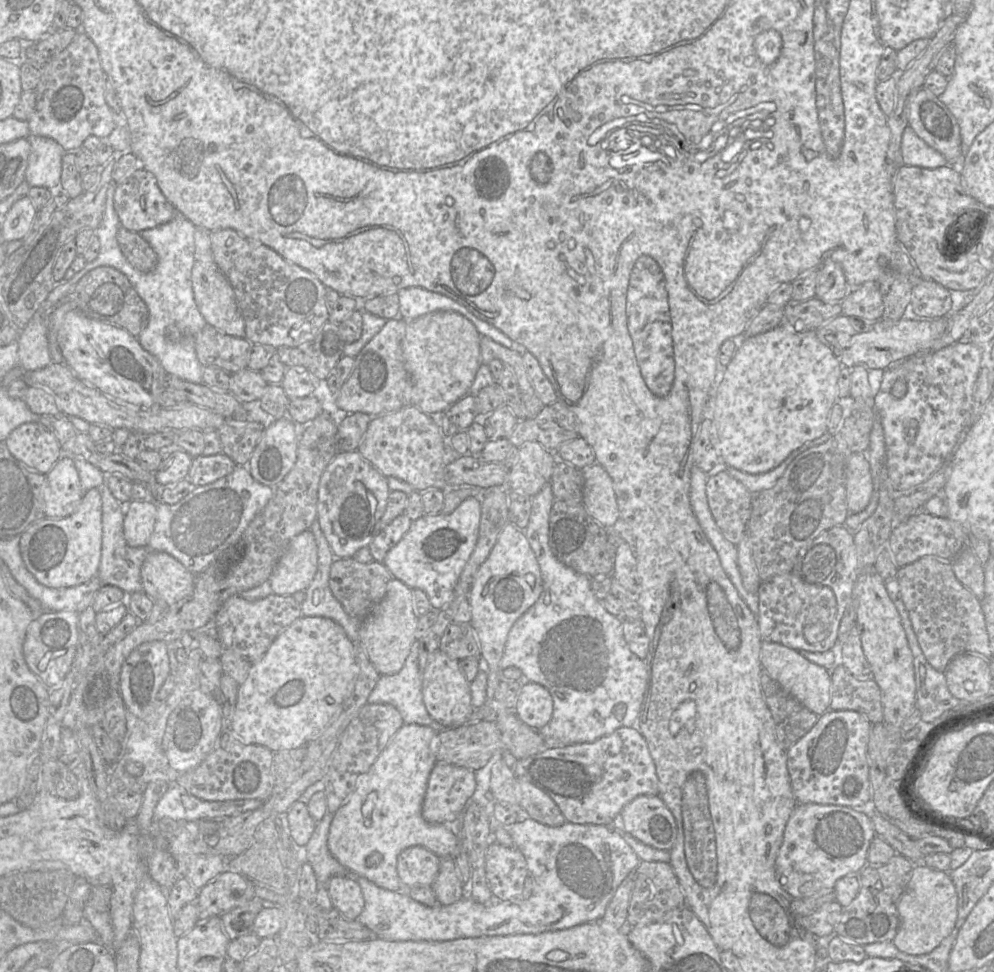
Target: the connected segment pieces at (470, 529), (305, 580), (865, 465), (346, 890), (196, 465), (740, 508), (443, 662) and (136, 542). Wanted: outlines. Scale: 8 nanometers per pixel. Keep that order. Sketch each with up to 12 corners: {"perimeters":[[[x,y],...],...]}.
{"perimeters":[[[481,505],[423,515],[382,562],[438,611],[477,542]],[[310,530],[296,535],[270,578],[274,594],[305,591],[317,571]],[[867,453],[846,466],[849,513],[863,511],[873,493]],[[353,876],[326,883],[332,905],[348,921],[365,905]],[[223,452],[193,457],[185,479],[195,487],[230,474]],[[725,470],[706,496],[723,537],[746,533],[752,494]],[[439,649],[422,674],[429,715],[445,728],[475,710],[459,661]],[[157,502],[126,504],[124,537],[130,547],[149,543]]]}

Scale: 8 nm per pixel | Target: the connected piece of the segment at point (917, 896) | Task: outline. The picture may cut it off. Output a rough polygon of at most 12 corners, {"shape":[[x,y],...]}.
{"shape":[[915,864],[892,940],[931,952],[953,930],[948,872]]}

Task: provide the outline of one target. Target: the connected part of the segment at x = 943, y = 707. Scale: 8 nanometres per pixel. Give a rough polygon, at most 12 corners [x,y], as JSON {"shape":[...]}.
{"shape":[[896,577],[885,587],[899,613],[912,652],[916,708],[934,722],[954,707],[944,672],[926,660],[902,601]]}

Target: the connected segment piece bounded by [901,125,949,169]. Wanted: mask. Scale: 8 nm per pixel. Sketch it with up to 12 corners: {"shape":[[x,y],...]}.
{"shape":[[906,126],[902,164],[934,169],[949,164]]}

